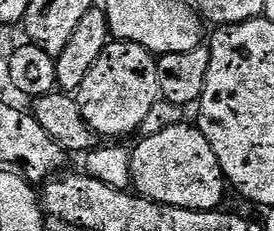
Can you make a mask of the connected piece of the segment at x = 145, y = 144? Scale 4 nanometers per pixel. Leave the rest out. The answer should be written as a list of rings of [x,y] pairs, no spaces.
[[[193,124],[170,125],[133,146],[130,175],[133,188],[141,196],[181,209],[209,213],[221,206],[218,204],[225,199],[226,189],[228,193],[228,182],[222,175],[216,151],[212,151],[208,139]]]

